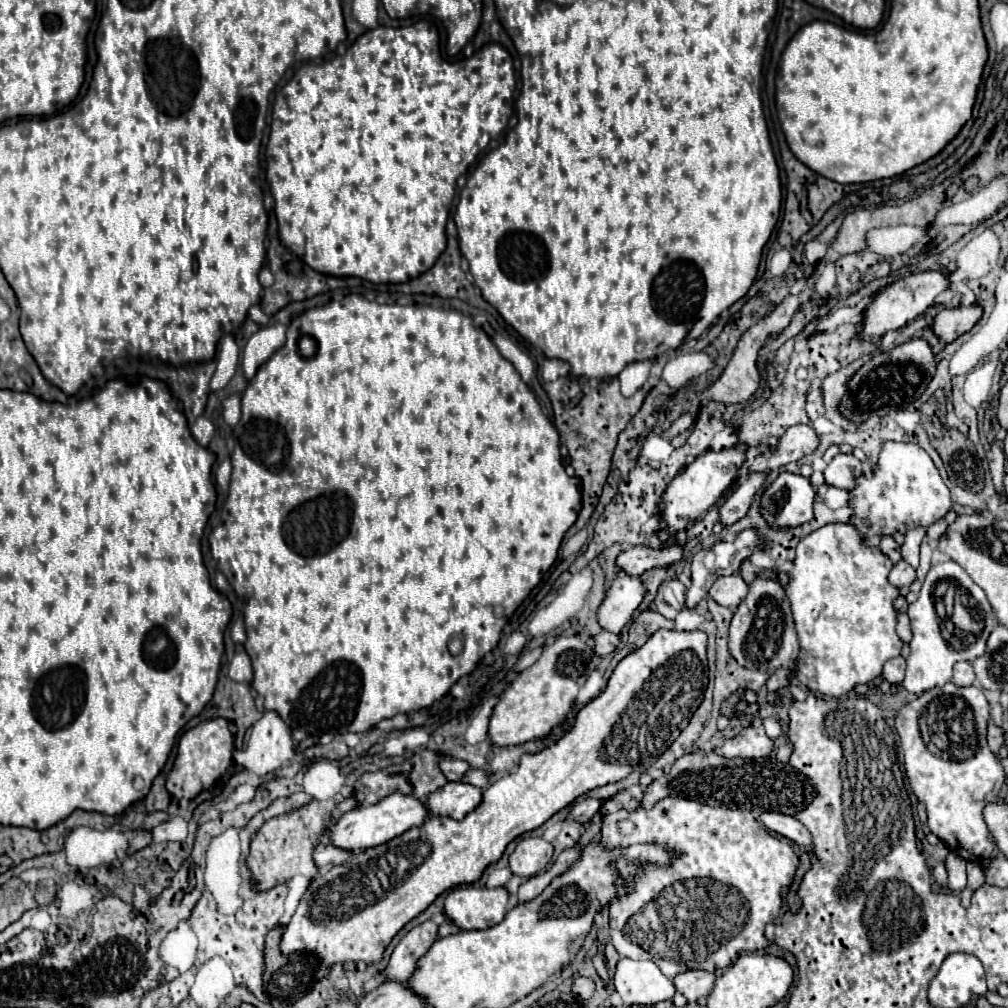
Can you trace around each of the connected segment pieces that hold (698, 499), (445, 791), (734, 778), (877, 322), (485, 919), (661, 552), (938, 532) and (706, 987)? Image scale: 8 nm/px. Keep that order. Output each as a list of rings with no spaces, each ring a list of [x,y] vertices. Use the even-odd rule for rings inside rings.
[[[730,447],[718,453],[708,451],[696,457],[694,463],[690,463],[680,475],[676,475],[662,495],[664,507],[660,511],[660,519],[664,521],[664,529],[668,531],[668,535],[676,535],[678,531],[684,531],[688,523],[700,519],[722,497],[722,493],[736,481],[742,463],[744,463],[744,451]]]
[[[446,783],[434,795],[428,795],[426,809],[436,817],[452,817],[456,821],[464,819],[482,801],[482,791],[466,783]]]
[[[704,751],[702,755],[688,753],[676,759],[664,777],[646,787],[640,807],[652,805],[664,797],[686,797],[710,807],[750,809],[754,815],[764,811],[796,815],[814,799],[814,787],[806,775],[792,769],[788,763],[770,763],[770,759],[726,759],[716,751]]]
[[[924,271],[924,273],[914,273],[908,277],[902,277],[894,281],[892,285],[880,289],[870,305],[864,311],[864,321],[862,321],[862,335],[866,337],[882,337],[884,333],[892,329],[904,327],[910,319],[916,319],[922,315],[930,305],[934,305],[934,297],[940,295],[942,291],[948,289],[948,277],[940,271]]]
[[[458,887],[448,893],[444,899],[444,913],[452,923],[458,923],[458,929],[488,929],[496,923],[500,923],[506,915],[506,905],[508,905],[508,891],[504,887],[496,889],[486,889],[486,887]]]
[[[676,543],[656,549],[656,551],[644,545],[638,545],[618,555],[618,569],[622,569],[626,575],[640,577],[644,571],[652,567],[668,567],[680,559],[682,559],[682,549]]]
[[[951,510],[943,518],[935,521],[932,525],[930,525],[926,535],[933,540],[938,541],[943,536],[947,526],[952,523],[957,516],[958,514]]]
[[[684,971],[674,977],[674,987],[690,1003],[702,1001],[706,995],[710,995],[710,991],[714,987],[714,973],[710,973],[710,971]]]

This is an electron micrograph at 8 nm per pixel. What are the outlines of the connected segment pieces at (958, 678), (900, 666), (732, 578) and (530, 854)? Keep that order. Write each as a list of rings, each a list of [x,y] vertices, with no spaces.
[[[960,661],[954,665],[954,677],[952,677],[952,683],[958,685],[958,687],[966,687],[966,685],[972,685],[976,679],[974,675],[974,669],[972,669],[972,663],[968,661]]]
[[[894,657],[894,659],[888,659],[884,663],[884,669],[882,669],[882,677],[894,685],[902,683],[904,679],[904,671],[906,671],[906,661],[902,657]]]
[[[728,575],[728,577],[718,577],[714,585],[708,591],[708,597],[712,597],[718,605],[736,609],[740,601],[746,597],[748,585],[740,575]]]
[[[524,837],[518,841],[516,849],[510,855],[510,869],[518,877],[532,877],[546,867],[552,851],[552,845],[542,837]]]

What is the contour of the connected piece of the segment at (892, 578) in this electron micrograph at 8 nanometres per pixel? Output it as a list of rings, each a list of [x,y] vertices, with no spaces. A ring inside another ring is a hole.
[[[900,561],[900,563],[896,563],[896,565],[892,567],[890,575],[888,575],[888,581],[890,581],[894,587],[910,585],[914,579],[916,579],[914,567],[910,567],[906,561]]]

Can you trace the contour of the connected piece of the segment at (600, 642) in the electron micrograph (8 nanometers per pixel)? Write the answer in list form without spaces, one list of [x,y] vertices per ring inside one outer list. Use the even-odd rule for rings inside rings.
[[[602,629],[598,635],[592,637],[592,643],[594,643],[592,649],[596,655],[608,655],[618,647],[618,635]]]

